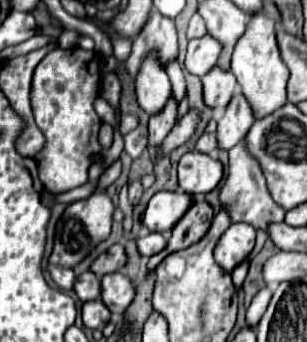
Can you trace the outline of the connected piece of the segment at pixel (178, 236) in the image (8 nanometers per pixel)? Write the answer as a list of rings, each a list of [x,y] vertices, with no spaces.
[[[195,198],[191,208],[187,210],[185,218],[181,222],[177,222],[177,226],[173,226],[173,236],[169,238],[165,250],[161,250],[161,254],[155,254],[153,258],[149,258],[147,268],[153,270],[163,258],[167,258],[169,254],[183,250],[187,246],[191,246],[193,242],[197,242],[197,238],[201,238],[201,234],[205,234],[209,230],[213,218],[213,208],[205,198]]]

